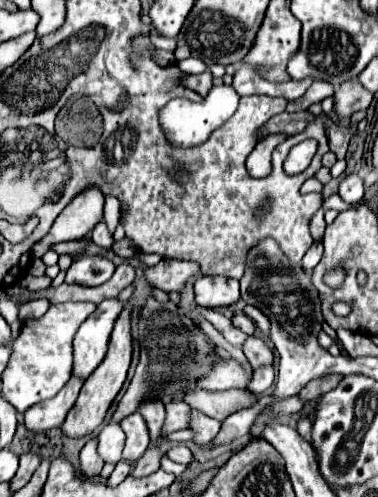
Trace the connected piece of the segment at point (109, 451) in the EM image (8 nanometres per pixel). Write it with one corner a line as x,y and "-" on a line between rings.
107,423
99,435
97,435
97,453
99,457
105,461
105,463
119,463
123,457
121,457
121,451
123,451
123,431
119,429
117,423

